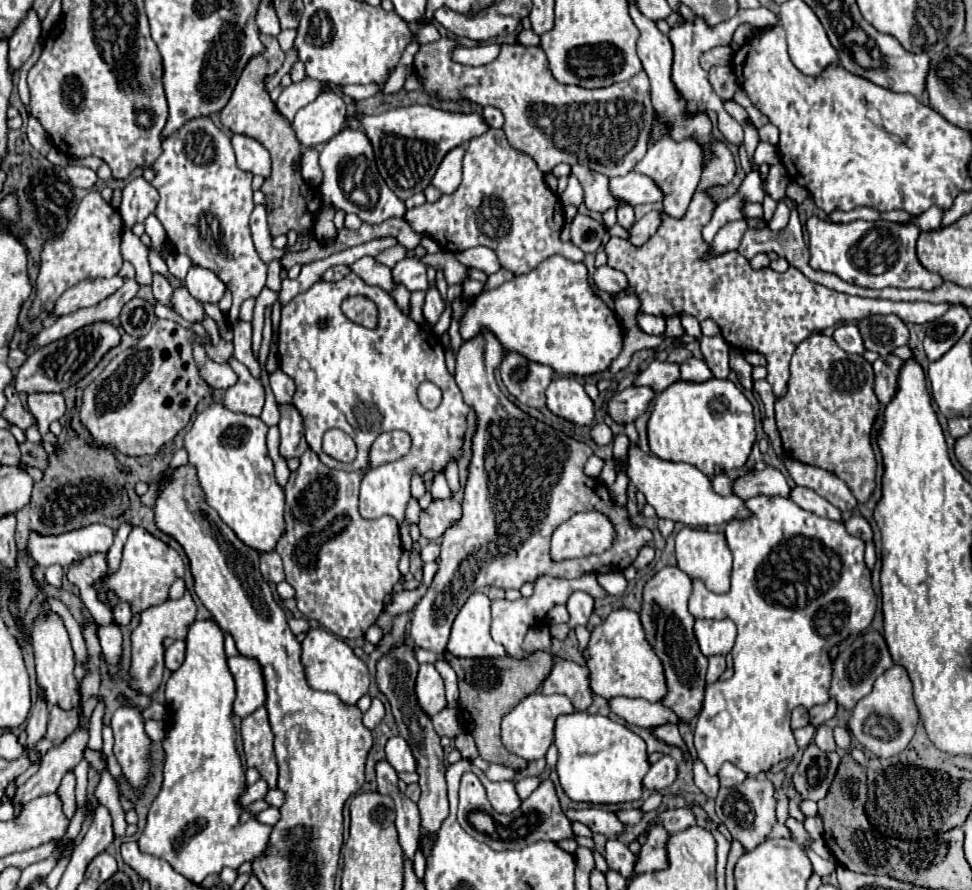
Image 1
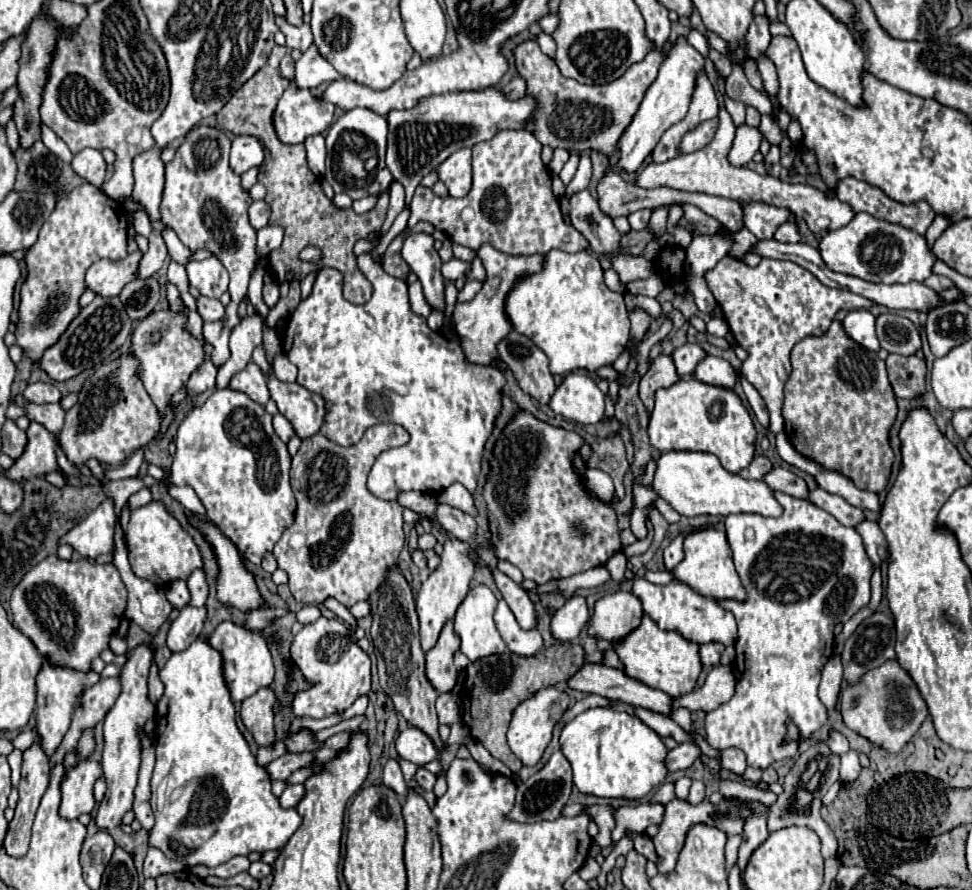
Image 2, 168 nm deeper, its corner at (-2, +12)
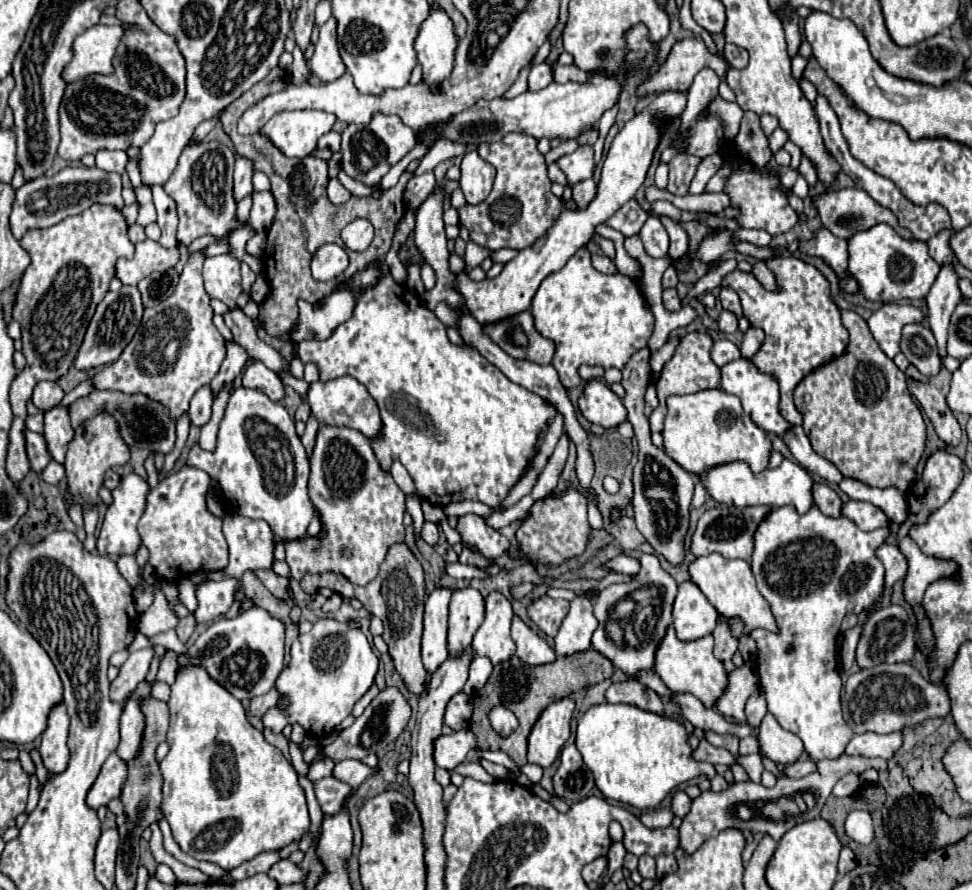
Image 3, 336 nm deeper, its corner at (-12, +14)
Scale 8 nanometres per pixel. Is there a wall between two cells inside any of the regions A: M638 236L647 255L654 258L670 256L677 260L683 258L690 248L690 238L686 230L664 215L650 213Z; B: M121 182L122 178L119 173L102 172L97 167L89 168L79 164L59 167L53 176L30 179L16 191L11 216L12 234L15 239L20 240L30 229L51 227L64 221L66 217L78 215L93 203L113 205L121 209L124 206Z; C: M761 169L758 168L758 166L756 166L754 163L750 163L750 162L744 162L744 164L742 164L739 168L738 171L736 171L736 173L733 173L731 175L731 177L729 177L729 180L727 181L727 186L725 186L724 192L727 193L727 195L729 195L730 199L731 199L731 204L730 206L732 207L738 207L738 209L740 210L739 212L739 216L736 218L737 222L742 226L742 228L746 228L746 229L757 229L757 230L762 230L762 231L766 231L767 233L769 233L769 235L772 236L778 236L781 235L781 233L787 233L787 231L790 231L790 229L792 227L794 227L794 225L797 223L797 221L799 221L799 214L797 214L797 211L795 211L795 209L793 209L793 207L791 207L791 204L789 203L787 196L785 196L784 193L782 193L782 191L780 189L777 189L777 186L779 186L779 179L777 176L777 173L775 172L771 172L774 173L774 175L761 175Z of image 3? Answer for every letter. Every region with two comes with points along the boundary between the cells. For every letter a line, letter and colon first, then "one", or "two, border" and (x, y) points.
A: two, border (659, 216), (658, 218), (664, 226), (669, 239), (668, 255)
B: one
C: one

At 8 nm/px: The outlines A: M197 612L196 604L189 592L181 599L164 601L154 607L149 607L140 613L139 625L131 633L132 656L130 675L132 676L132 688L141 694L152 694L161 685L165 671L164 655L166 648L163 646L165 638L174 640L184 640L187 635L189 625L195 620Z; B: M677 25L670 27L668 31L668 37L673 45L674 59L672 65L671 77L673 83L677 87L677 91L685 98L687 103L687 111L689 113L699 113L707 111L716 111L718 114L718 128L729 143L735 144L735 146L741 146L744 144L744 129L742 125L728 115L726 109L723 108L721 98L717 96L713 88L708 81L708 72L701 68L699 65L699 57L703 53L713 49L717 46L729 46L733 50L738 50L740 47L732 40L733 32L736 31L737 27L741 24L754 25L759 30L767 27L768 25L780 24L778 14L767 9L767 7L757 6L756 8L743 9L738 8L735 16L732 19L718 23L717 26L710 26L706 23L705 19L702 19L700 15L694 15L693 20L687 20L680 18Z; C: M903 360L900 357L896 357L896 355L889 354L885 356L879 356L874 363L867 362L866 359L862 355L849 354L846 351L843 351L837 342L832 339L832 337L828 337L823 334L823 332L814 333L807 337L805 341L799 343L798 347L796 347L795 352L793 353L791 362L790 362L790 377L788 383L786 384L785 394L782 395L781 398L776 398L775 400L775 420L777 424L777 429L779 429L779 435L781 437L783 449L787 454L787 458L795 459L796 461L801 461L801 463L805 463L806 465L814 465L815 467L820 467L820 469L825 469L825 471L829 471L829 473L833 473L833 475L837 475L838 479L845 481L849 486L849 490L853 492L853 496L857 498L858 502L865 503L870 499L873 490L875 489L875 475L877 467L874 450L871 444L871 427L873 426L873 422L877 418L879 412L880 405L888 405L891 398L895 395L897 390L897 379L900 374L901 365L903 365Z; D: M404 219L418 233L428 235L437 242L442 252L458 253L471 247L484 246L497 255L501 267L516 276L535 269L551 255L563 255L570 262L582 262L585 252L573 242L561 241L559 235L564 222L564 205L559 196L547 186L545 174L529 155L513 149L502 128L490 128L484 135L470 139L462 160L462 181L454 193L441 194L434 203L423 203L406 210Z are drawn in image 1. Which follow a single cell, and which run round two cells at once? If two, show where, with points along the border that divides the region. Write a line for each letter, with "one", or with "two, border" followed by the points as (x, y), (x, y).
A: one
B: one
C: two, border (872, 364), (873, 389), (880, 404)
D: one

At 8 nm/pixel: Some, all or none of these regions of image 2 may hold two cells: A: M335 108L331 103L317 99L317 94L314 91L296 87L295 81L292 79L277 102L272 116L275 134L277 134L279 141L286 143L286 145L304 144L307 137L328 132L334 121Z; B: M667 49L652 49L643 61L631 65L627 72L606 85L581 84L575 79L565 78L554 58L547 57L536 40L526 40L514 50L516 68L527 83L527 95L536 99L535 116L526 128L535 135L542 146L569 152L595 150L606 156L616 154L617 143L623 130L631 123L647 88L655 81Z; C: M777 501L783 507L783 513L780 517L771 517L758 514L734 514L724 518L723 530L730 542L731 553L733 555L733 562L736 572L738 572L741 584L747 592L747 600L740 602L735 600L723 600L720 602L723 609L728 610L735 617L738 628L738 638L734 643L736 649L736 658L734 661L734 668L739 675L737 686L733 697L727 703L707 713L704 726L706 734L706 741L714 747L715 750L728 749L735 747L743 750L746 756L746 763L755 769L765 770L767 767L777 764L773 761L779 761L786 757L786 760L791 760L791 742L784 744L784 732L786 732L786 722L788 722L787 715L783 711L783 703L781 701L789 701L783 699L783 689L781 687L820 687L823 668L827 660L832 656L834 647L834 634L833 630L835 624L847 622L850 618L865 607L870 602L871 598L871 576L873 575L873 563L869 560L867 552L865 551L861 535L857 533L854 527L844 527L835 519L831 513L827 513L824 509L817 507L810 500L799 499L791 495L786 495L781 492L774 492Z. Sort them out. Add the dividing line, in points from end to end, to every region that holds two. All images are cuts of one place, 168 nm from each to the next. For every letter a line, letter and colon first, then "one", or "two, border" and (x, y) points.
A: one
B: one
C: one

